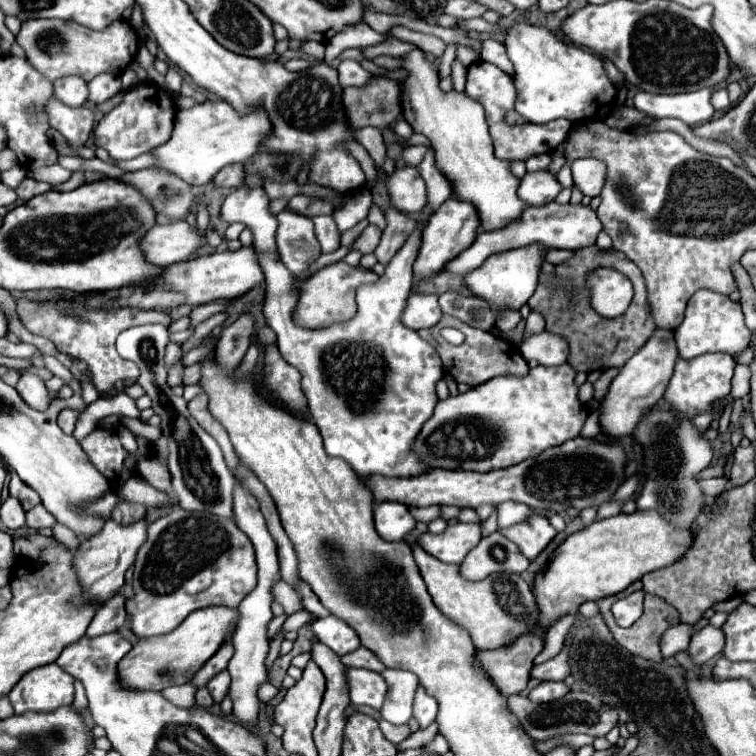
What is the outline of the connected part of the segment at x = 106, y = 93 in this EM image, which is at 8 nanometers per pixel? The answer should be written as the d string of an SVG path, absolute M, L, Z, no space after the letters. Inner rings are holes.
M102 73L98 75L96 79L92 79L88 83L88 89L90 89L90 101L100 105L104 101L108 101L110 97L114 97L116 93L122 91L122 79L120 75L110 75L110 73Z

